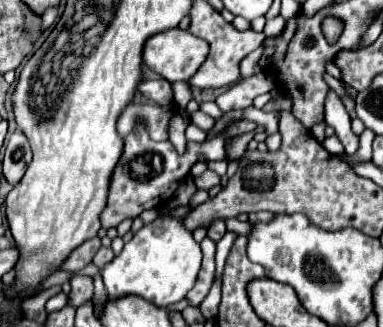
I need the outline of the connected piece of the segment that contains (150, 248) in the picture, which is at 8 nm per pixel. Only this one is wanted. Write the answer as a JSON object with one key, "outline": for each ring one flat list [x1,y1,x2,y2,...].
{"outline":[[157,217,125,243,123,251,101,269,101,277,109,299,137,295,157,307,169,307,191,291,199,267,201,249,199,243,193,241,191,231,183,227,183,219]]}

